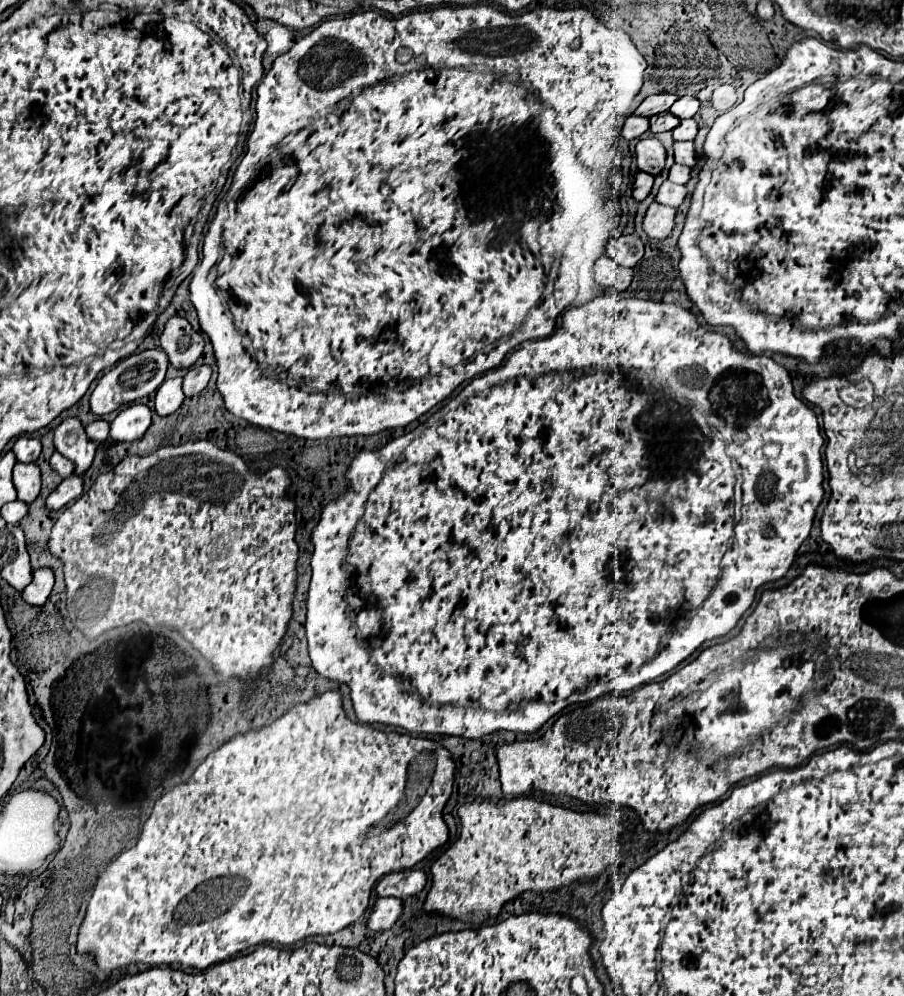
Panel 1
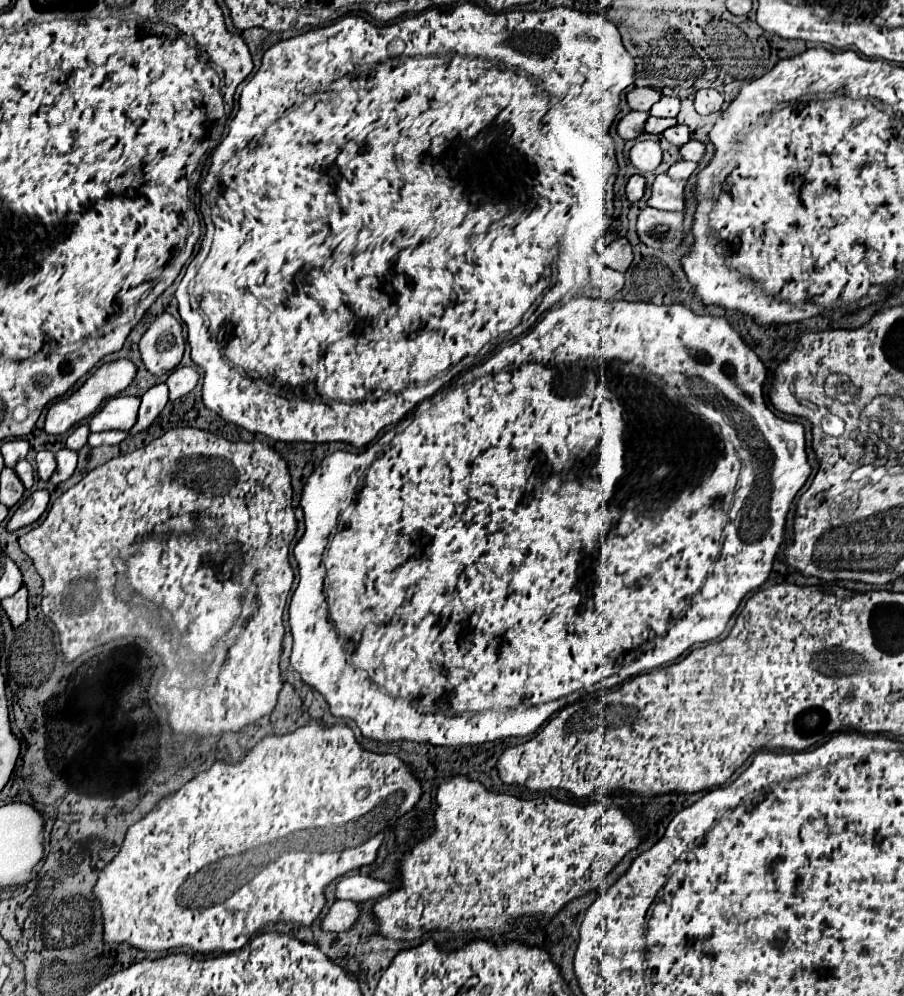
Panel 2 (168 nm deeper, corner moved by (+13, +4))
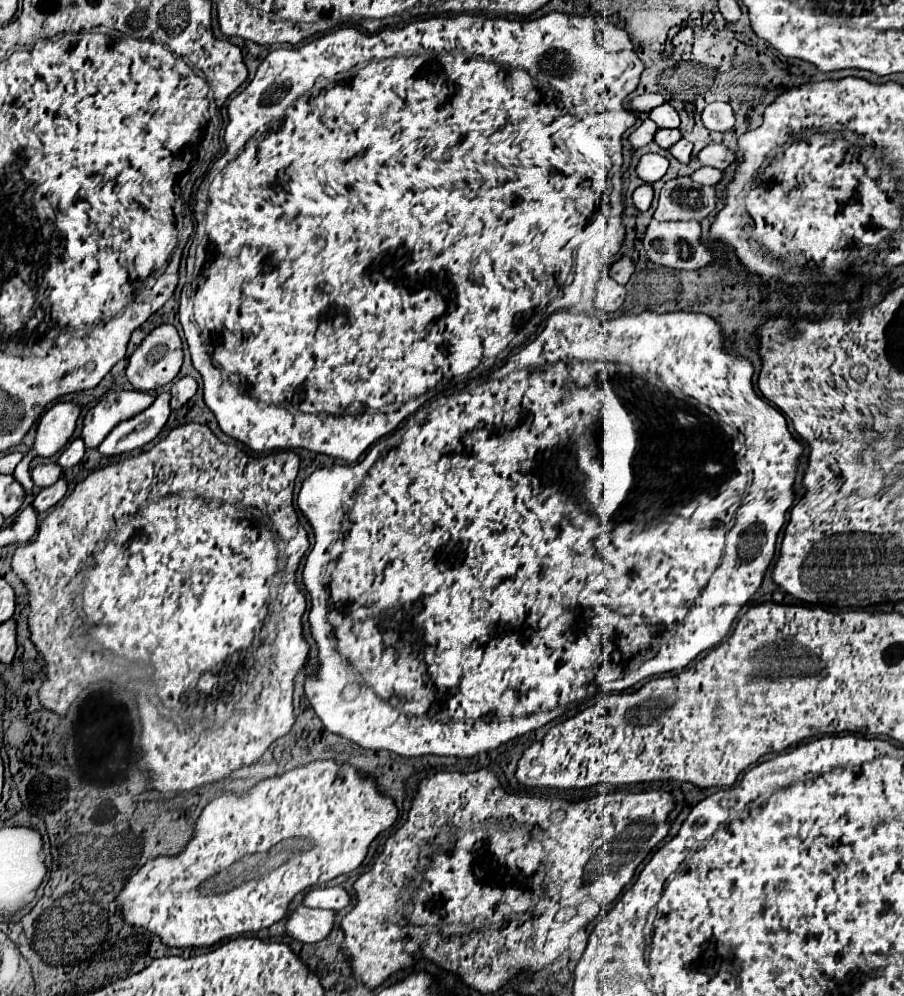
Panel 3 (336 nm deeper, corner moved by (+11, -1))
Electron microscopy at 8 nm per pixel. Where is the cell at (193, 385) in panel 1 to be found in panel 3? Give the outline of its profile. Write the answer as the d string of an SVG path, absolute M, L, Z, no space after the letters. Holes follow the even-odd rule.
M186 376L186 378L180 378L180 380L176 380L174 384L172 384L172 388L170 388L170 394L172 394L172 408L176 410L176 408L180 408L182 404L186 404L194 394L196 394L196 390L198 390L198 384L196 384L196 380L194 378L190 378L190 376Z

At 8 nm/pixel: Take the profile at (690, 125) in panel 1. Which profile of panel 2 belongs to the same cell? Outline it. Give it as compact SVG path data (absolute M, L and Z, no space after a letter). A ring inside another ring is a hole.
M674 125L674 127L666 129L662 135L664 135L672 145L678 145L678 147L690 141L690 131L688 131L686 125Z

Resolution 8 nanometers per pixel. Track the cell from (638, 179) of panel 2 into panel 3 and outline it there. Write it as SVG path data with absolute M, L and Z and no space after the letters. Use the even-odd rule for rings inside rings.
M642 184L640 188L634 190L634 206L640 210L640 212L646 212L652 204L652 196L654 196L654 190L650 184Z

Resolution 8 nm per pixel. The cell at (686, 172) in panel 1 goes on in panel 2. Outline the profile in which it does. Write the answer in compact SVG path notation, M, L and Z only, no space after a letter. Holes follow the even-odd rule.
M676 161L666 173L672 177L672 179L688 179L696 169L696 163L692 161Z

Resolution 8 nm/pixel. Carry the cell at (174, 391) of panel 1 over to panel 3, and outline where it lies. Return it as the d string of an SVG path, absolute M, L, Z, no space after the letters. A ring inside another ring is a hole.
M162 392L150 408L146 408L144 412L132 416L122 424L116 424L112 432L104 438L104 442L98 446L100 454L116 456L146 446L160 434L168 416L170 416L170 394Z

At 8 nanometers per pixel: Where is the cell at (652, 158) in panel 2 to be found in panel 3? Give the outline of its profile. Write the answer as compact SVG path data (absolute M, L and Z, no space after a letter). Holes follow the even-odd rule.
M644 154L644 156L640 158L640 164L638 164L636 170L638 170L638 176L640 176L644 182L652 184L652 182L660 180L660 178L666 174L666 170L668 170L668 160L666 160L664 156L660 156L660 154Z

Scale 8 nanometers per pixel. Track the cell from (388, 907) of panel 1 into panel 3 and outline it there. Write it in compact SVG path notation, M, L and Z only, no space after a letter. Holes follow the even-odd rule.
M298 906L286 918L286 936L302 944L314 944L330 934L332 922L334 912L330 910L312 910L306 906Z

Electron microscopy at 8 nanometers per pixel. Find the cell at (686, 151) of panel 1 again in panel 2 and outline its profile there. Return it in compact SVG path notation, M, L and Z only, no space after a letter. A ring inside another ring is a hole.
M688 141L686 145L680 147L680 157L698 163L702 159L702 155L704 155L704 149L706 149L704 143L700 143L700 141Z

